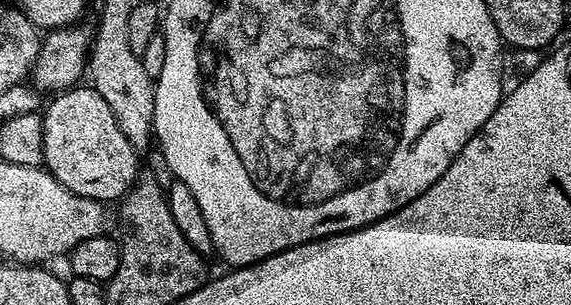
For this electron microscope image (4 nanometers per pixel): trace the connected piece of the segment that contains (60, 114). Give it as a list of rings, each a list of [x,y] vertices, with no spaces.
[[[78,84],[60,91],[54,98],[57,99],[50,106],[48,103],[44,107],[41,119],[44,169],[48,170],[51,176],[55,176],[55,180],[59,180],[63,188],[84,198],[94,198],[96,202],[102,204],[110,204],[109,202],[113,201],[116,203],[124,199],[139,178],[139,173],[137,174],[139,151],[131,144],[131,140],[127,140],[127,136],[123,136],[123,128],[119,128],[115,120],[115,112],[107,108],[107,100],[103,100],[103,96],[99,96],[99,92],[95,92],[88,84]]]

